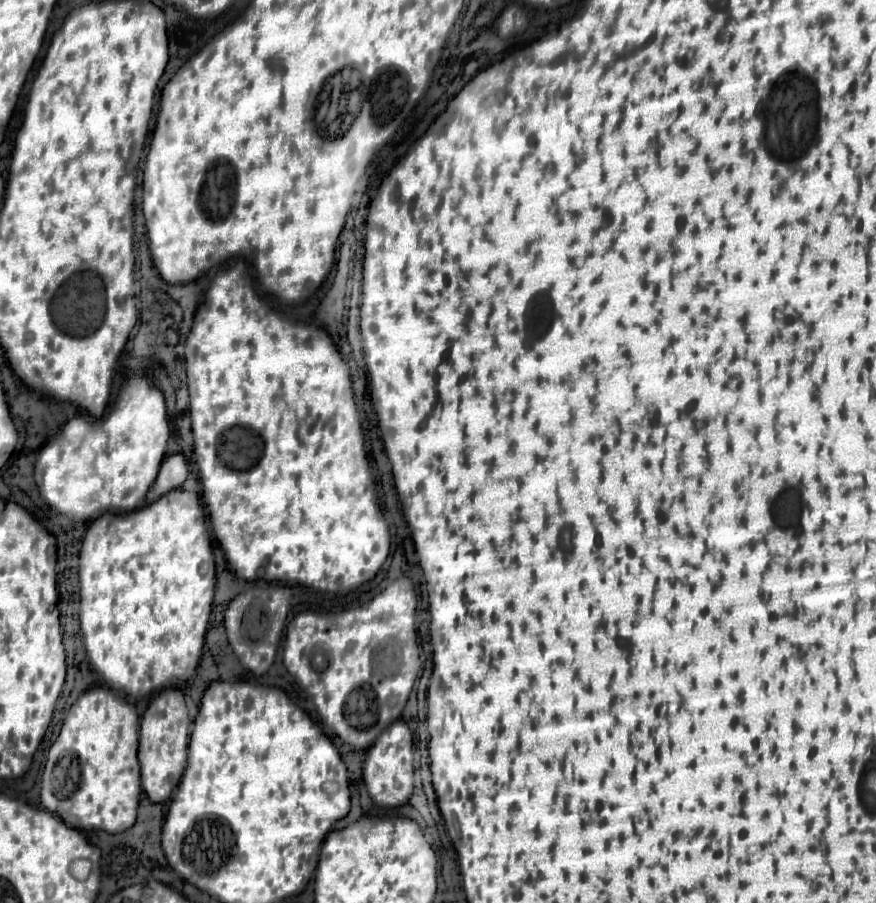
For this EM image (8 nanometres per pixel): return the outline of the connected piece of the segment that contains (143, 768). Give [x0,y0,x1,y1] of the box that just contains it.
[138,688,190,802]

